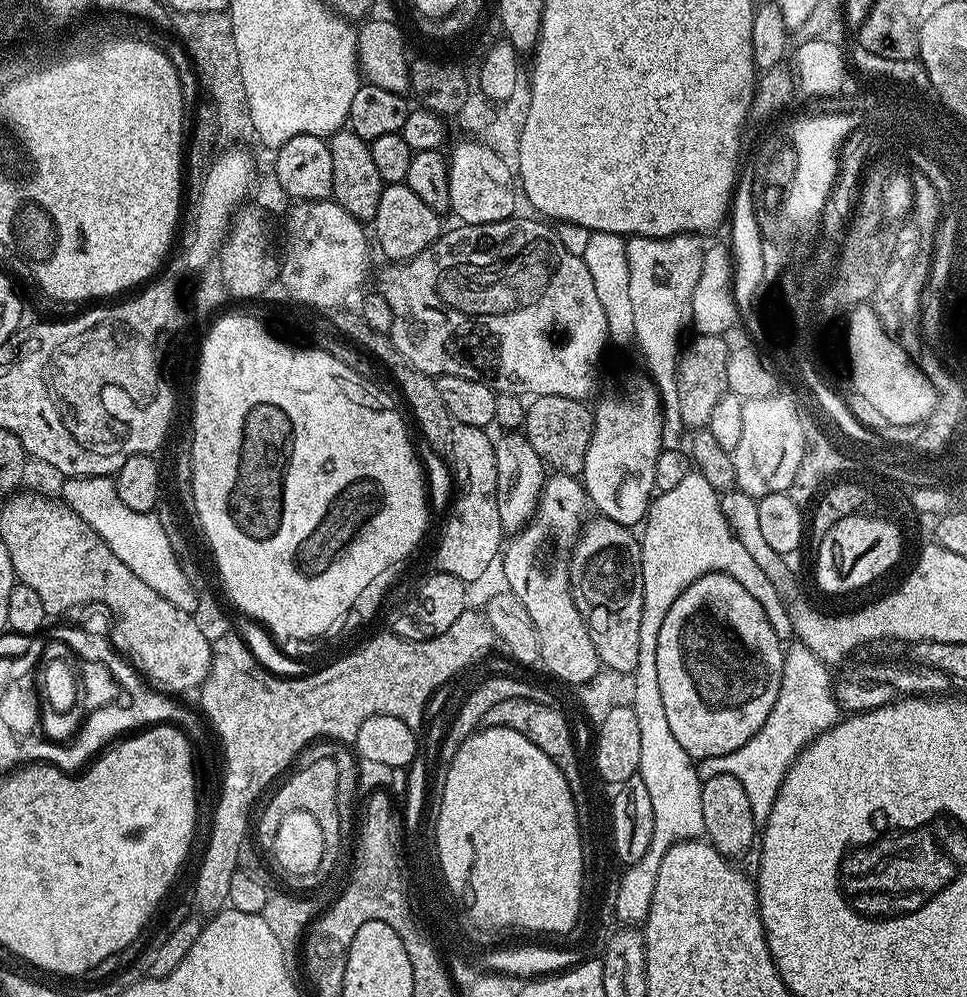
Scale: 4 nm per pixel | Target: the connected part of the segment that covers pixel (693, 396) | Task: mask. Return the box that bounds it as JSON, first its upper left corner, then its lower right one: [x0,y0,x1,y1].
[675,335,730,430]

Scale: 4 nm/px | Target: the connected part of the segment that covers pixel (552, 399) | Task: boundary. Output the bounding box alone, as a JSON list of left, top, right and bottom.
[524,396,593,477]

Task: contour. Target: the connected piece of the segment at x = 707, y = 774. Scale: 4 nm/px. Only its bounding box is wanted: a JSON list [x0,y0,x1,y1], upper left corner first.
[695,640,842,828]

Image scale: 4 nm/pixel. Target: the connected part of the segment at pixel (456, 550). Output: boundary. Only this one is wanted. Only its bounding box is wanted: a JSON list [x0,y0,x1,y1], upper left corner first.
[435,423,506,582]

